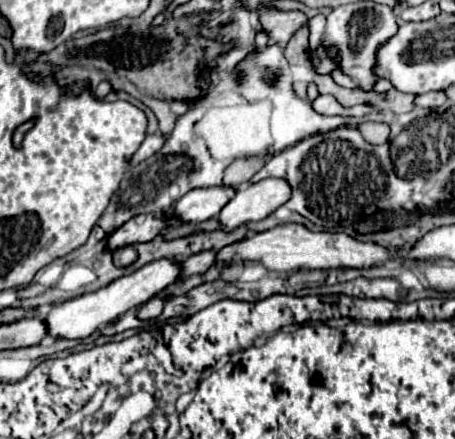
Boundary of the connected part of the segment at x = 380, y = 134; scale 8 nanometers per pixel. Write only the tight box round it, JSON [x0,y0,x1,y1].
[358,122,390,144]

